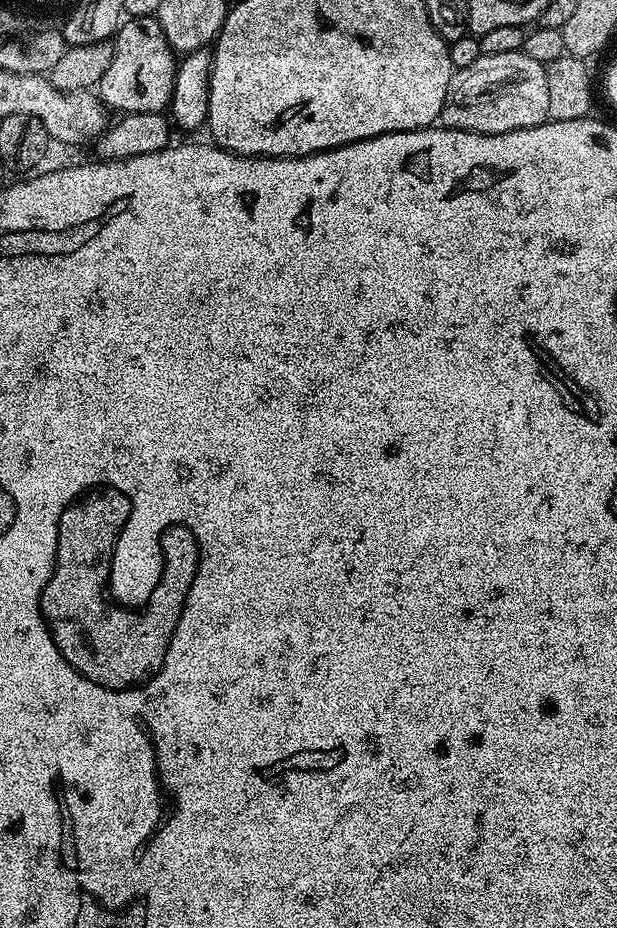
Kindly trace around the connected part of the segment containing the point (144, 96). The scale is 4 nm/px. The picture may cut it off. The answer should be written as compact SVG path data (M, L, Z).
M133 16L125 19L116 29L112 40L114 58L110 58L110 66L106 74L102 74L98 85L98 95L105 109L121 108L121 113L130 112L164 112L172 103L172 90L176 81L178 67L177 53L172 51L170 42L155 16Z

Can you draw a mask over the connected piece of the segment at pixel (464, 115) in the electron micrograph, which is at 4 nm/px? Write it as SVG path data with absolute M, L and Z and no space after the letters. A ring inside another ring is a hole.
M524 51L481 55L478 62L469 68L457 68L450 78L450 86L446 90L446 102L440 111L439 123L446 128L477 132L483 136L506 134L510 130L522 130L542 126L549 121L550 105L546 87L546 67L534 62Z

